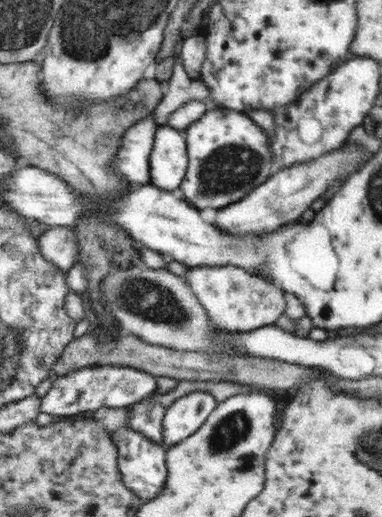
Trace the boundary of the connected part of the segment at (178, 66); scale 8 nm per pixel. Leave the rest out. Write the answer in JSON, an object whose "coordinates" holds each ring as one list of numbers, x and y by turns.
{"coordinates":[[181,55,176,57,174,74,168,83,168,91,153,115,160,127,167,126,169,116,191,100,204,101,210,109,223,108,210,97,210,91,203,80,188,76]]}

